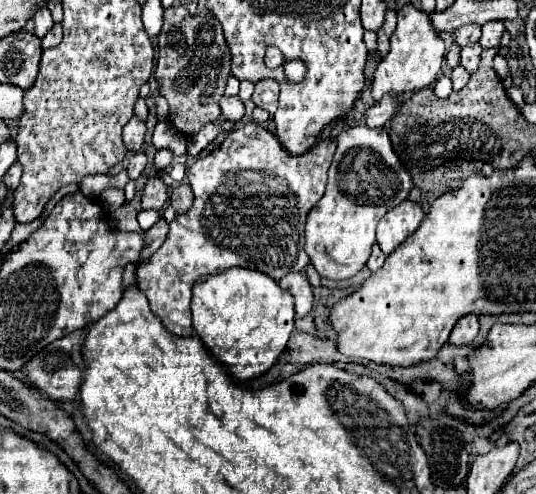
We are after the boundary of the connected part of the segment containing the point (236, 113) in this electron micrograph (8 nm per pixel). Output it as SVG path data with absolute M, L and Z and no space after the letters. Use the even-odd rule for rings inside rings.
M222 97L220 107L222 107L224 119L228 119L228 121L238 123L244 115L244 103L238 97Z

